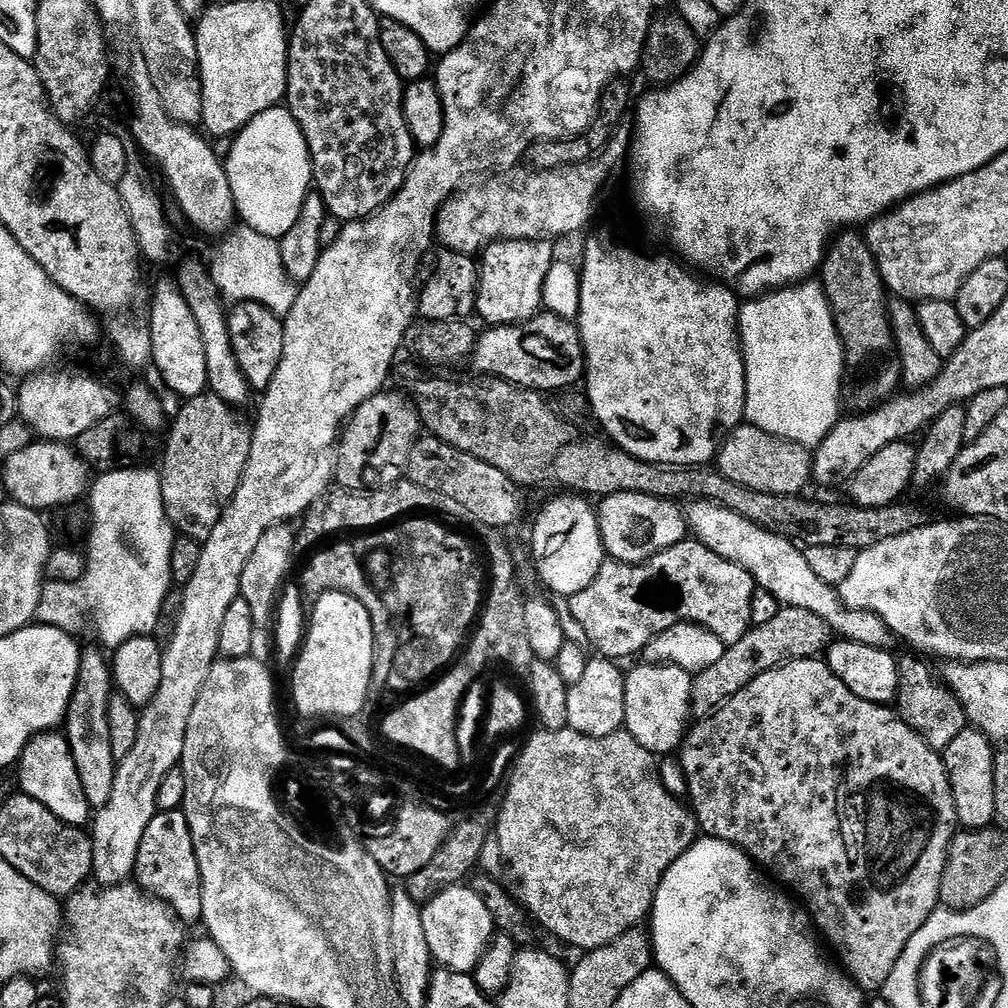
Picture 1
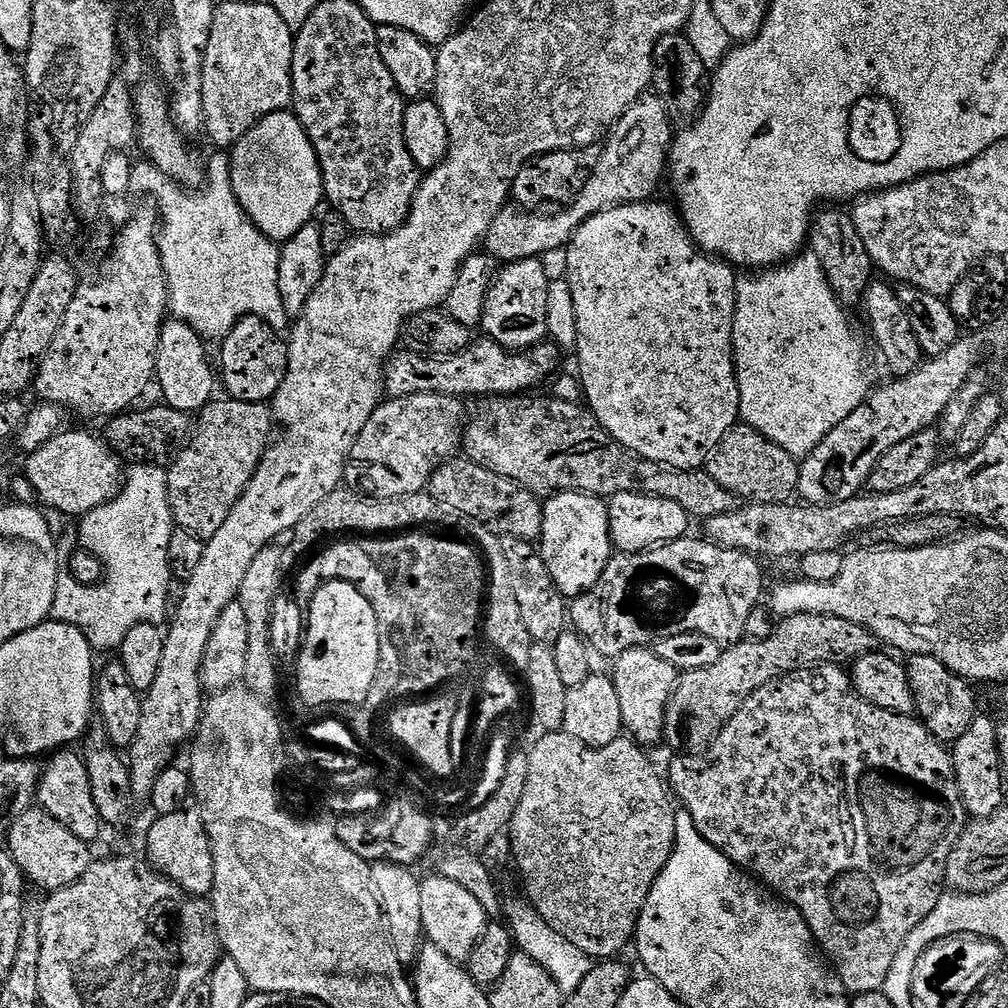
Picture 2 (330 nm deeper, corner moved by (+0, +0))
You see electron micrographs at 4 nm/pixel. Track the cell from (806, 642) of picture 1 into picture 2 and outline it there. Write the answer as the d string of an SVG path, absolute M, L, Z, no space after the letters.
M821 612L783 617L765 640L745 638L739 644L725 647L718 662L679 673L676 688L666 706L663 743L668 743L676 754L699 754L714 742L726 722L740 709L742 702L754 694L754 690L803 668L822 664L847 665L877 648L878 641L870 629L846 618Z

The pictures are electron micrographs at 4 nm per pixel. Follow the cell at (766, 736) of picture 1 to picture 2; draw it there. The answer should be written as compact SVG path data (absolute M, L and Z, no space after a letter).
M822 664L779 676L777 680L771 680L766 686L754 690L754 694L742 702L740 709L703 752L680 754L675 759L668 768L668 776L666 772L671 795L673 792L684 803L688 811L687 819L700 831L702 838L706 838L706 842L716 847L737 868L751 874L781 900L798 909L802 918L806 918L827 963L844 983L845 992L858 997L881 991L890 974L890 966L894 966L894 958L898 958L898 950L902 950L906 938L910 938L913 930L940 901L946 884L946 862L958 835L957 829L952 829L952 824L966 816L949 749L935 740L919 719L894 714L862 699L852 685L851 675L843 667Z

